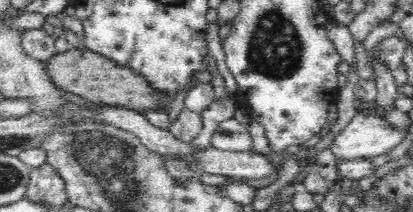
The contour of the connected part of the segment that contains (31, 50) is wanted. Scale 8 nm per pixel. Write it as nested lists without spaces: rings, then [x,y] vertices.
[[[53,26],[29,29],[22,33],[21,46],[29,58],[47,62],[57,54],[56,34]]]

